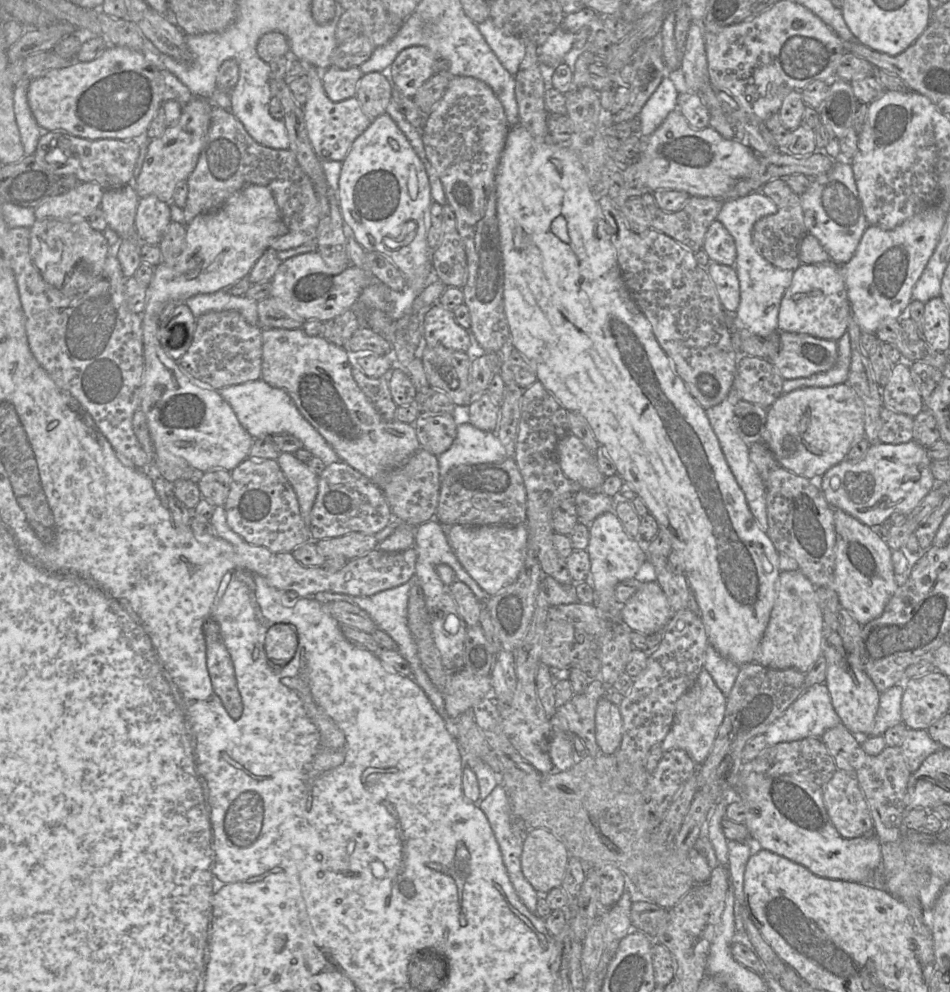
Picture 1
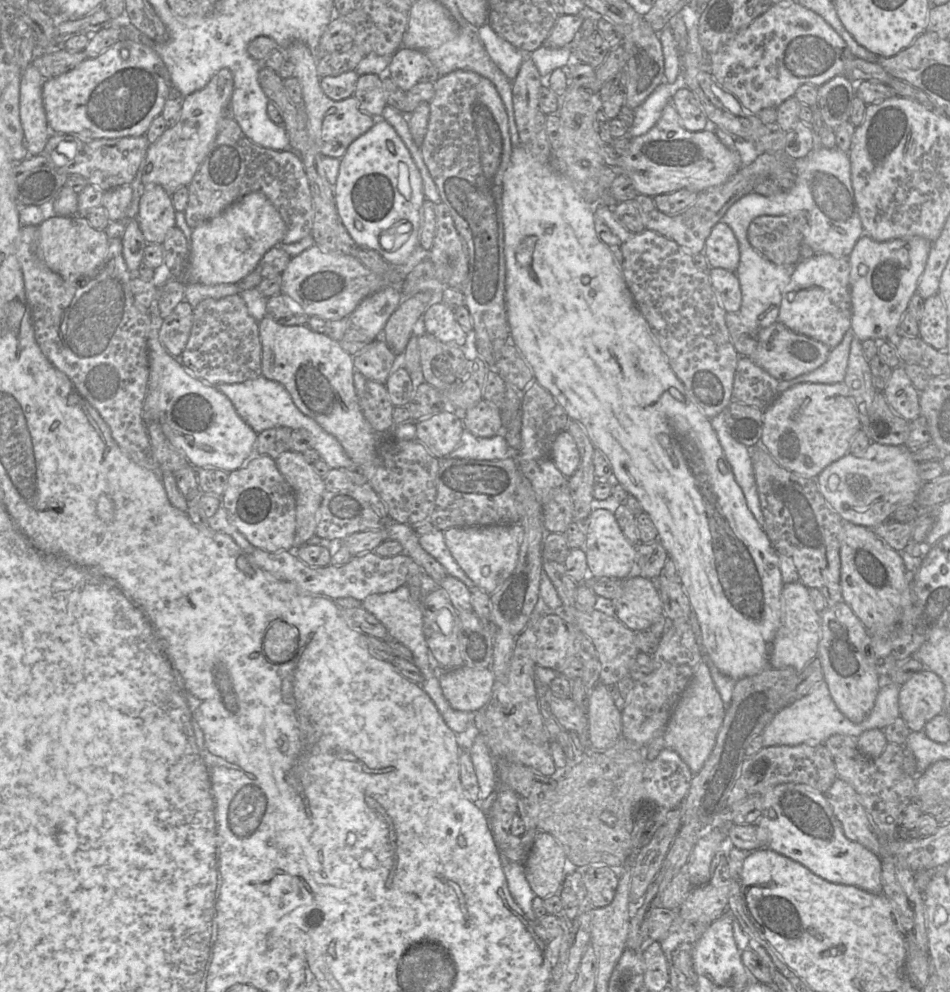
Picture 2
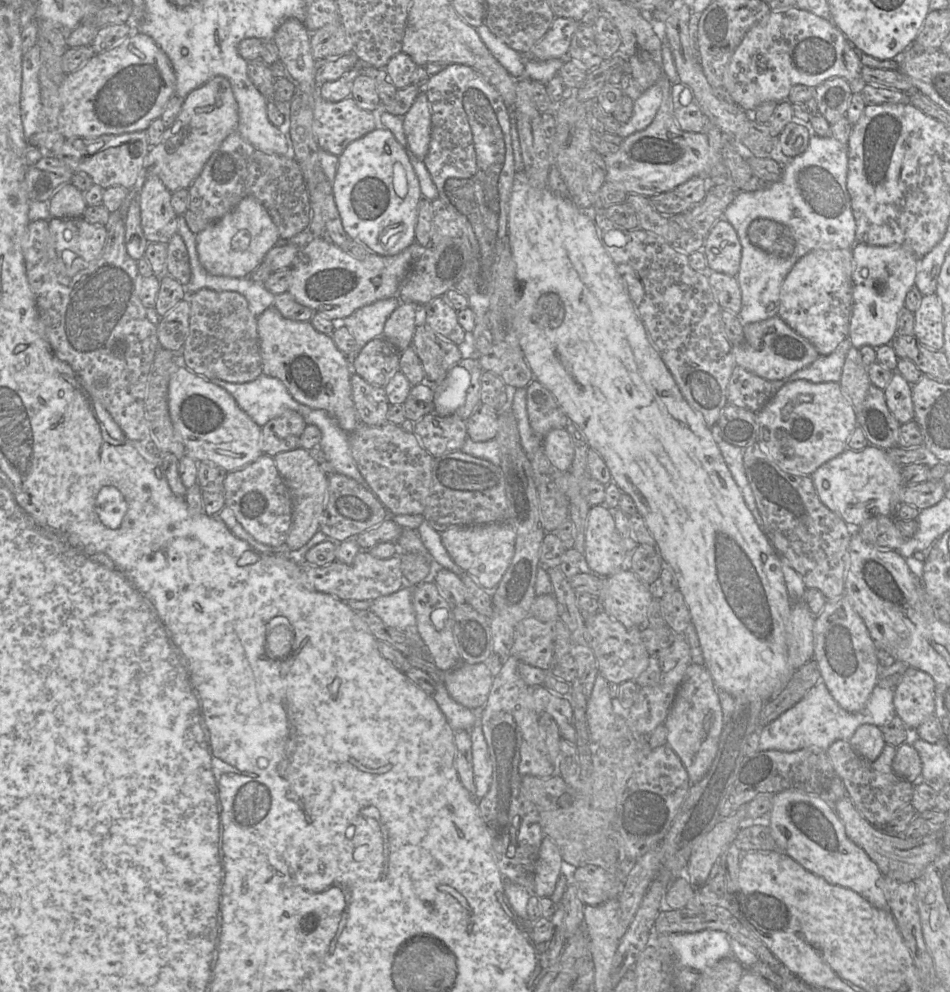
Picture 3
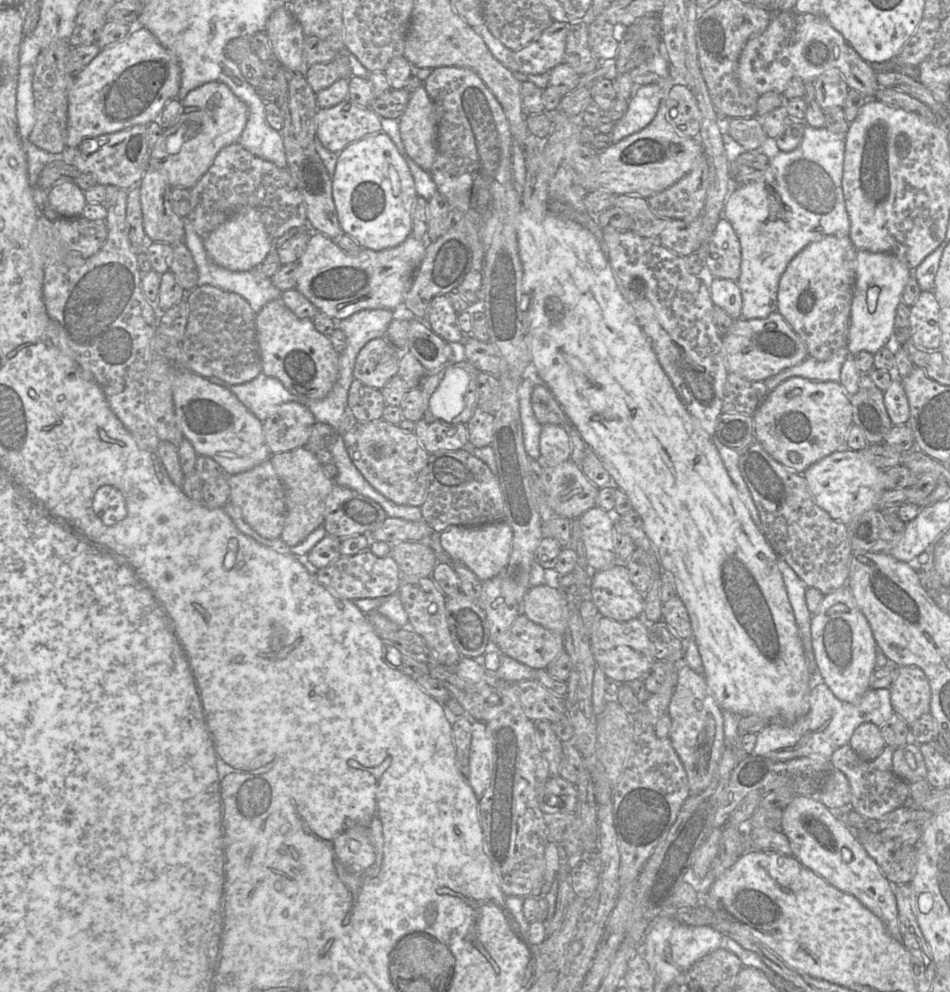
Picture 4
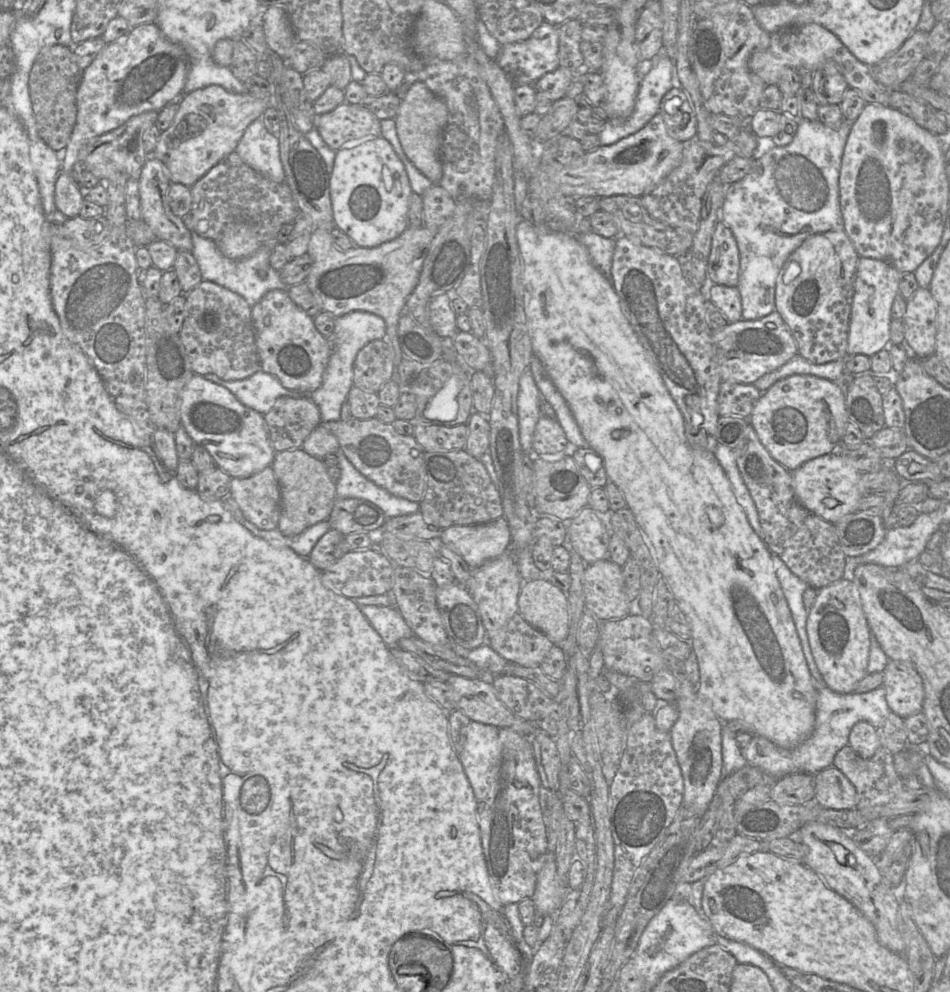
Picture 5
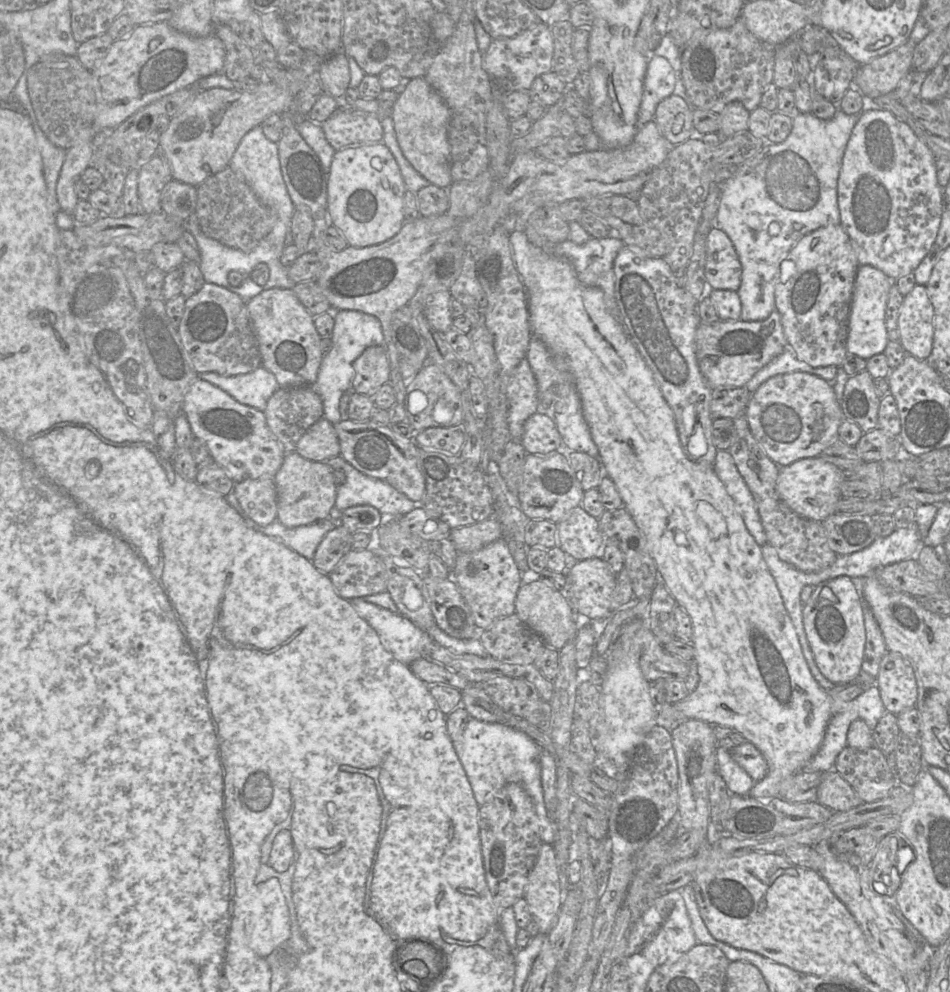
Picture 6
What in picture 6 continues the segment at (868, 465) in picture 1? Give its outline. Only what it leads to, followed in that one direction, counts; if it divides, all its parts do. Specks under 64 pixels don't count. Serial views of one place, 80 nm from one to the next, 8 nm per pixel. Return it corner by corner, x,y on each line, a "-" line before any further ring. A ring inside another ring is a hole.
821,457
802,458
780,467
776,481
776,493
789,508
800,516
822,522
835,513
837,503
842,498
843,479
843,470

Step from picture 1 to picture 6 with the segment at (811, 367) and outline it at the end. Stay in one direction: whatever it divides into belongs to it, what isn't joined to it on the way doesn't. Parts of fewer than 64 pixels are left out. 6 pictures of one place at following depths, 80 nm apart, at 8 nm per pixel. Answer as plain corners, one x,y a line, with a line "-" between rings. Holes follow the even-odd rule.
774,310
762,321
701,322
697,328
696,357
699,368
712,391
718,387
743,387
762,367
787,347
781,316

